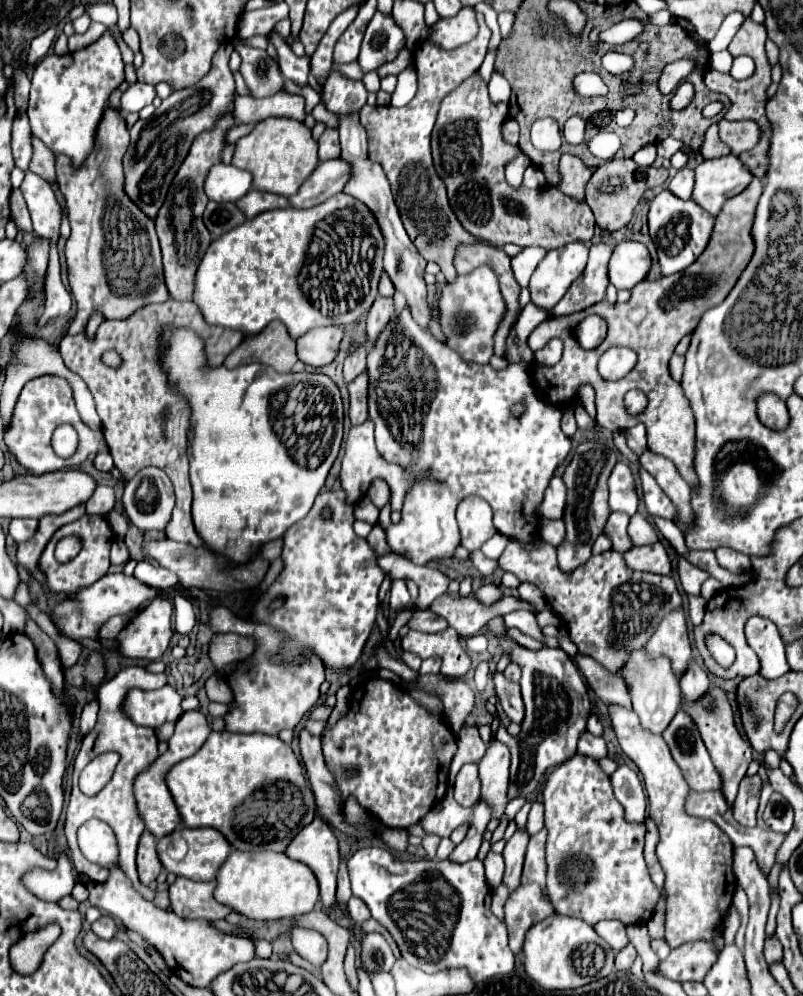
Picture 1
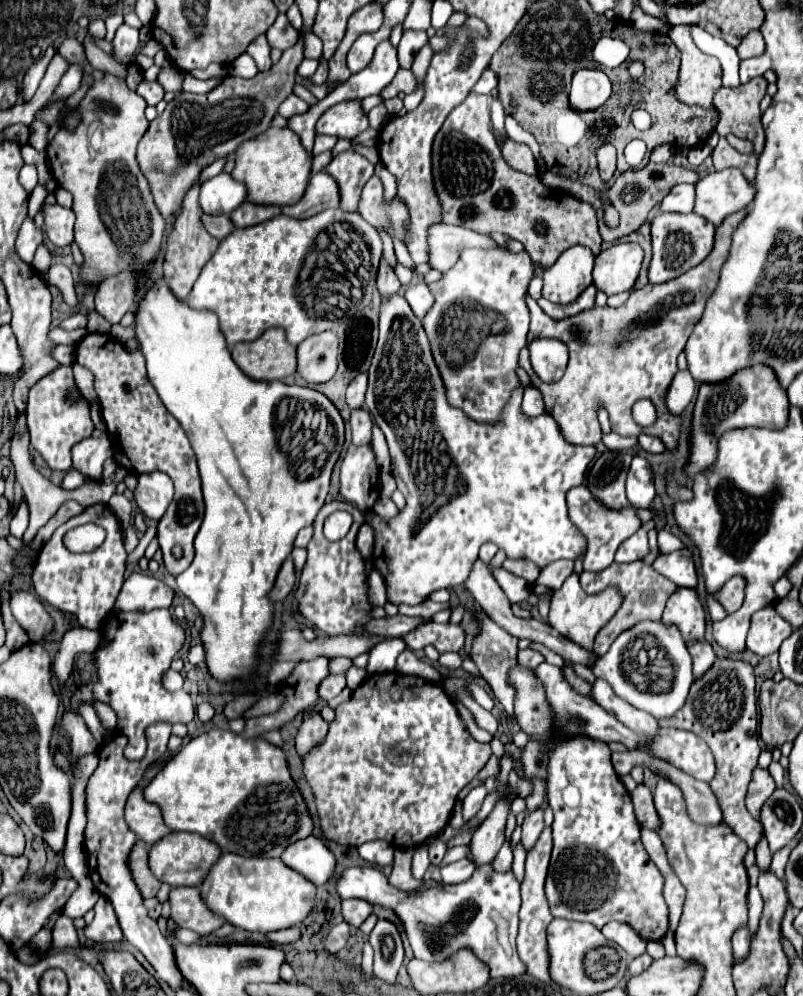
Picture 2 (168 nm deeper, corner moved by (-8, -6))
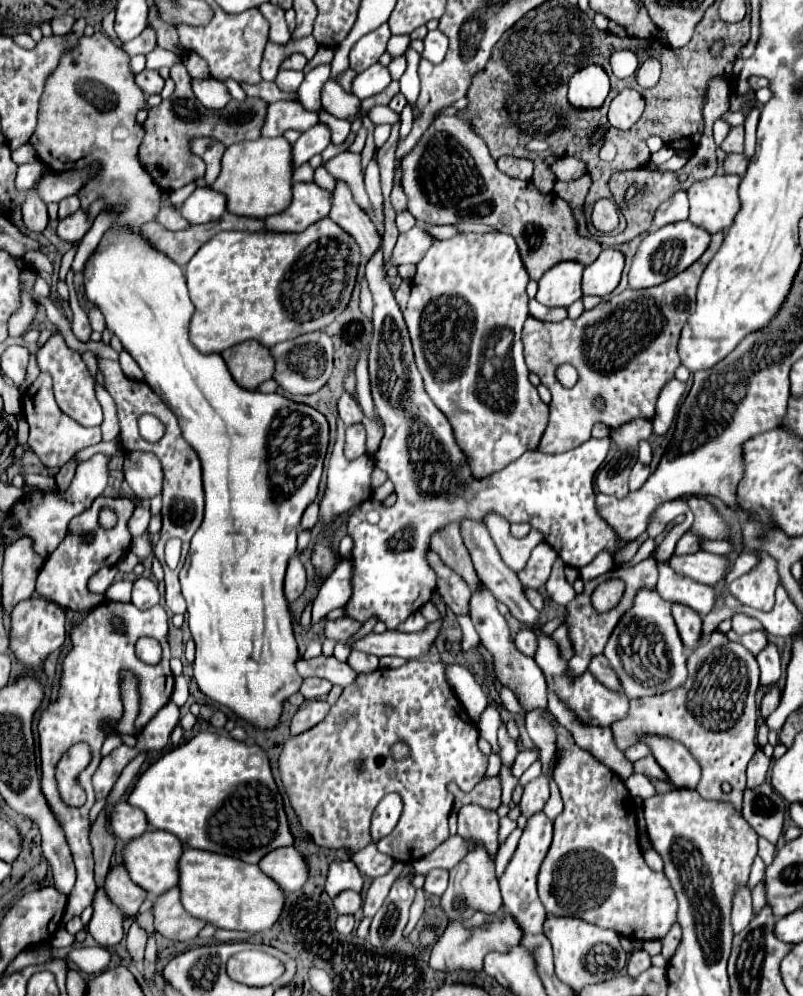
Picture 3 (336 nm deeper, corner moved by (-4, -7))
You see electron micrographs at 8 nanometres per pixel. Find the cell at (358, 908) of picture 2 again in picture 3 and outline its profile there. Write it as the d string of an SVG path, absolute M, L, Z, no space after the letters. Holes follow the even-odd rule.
M340 893L340 897L334 899L334 907L340 915L356 915L358 909L362 907L362 897L360 893Z

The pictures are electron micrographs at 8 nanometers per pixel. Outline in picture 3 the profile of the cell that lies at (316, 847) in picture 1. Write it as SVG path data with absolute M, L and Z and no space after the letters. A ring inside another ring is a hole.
M294 845L274 849L258 865L286 893L298 891L310 877L310 865L308 865L304 853L298 851Z

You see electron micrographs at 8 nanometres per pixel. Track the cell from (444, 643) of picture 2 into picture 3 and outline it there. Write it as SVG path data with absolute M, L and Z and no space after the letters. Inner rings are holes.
M416 611L416 613L412 613L406 621L402 621L398 627L396 627L396 631L398 633L418 633L418 631L424 631L428 627L428 621Z

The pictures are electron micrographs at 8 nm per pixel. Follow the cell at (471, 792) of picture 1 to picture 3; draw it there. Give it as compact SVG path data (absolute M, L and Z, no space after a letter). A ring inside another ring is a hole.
M464 805L458 811L458 835L462 835L464 839L472 839L474 845L484 843L484 847L492 855L496 855L496 849L498 849L498 815L496 815L496 811L486 811L480 805Z

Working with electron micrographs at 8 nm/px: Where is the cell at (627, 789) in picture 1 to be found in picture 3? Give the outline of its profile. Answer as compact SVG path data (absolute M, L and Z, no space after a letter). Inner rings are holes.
M654 847L644 849L642 853L644 853L644 861L646 861L654 871L662 871L662 869L664 869L664 861L662 861L660 853L658 853Z

